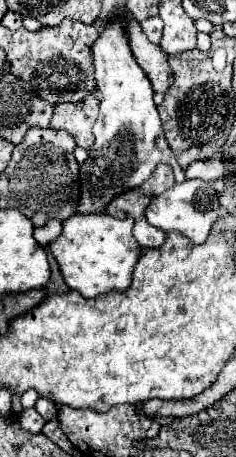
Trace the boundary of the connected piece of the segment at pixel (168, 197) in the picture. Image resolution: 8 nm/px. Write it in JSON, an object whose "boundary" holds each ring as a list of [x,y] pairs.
{"boundary":[[[185,179],[183,183],[175,183],[163,195],[151,199],[145,215],[147,221],[159,227],[161,231],[165,233],[177,231],[185,235],[193,245],[199,245],[207,239],[211,227],[219,219],[219,195],[217,191],[209,191],[209,185],[201,179]]]}

